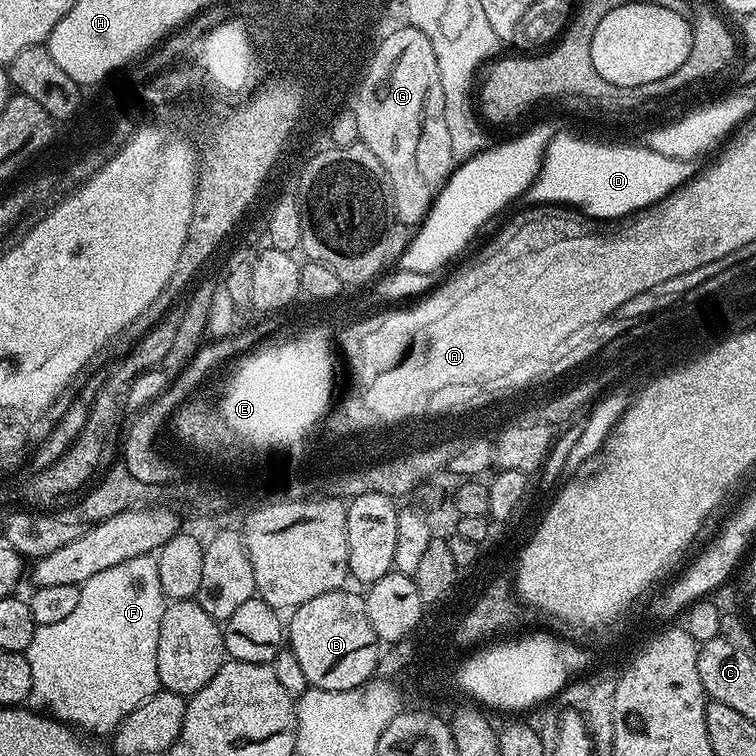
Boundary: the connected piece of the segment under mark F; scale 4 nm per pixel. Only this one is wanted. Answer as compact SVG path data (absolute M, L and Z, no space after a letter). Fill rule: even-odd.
M155 555L130 558L126 562L118 562L118 566L110 566L110 570L102 570L102 574L94 574L94 578L90 578L85 584L80 585L78 606L67 618L62 618L62 622L53 622L51 626L37 624L34 630L34 639L31 640L26 653L30 662L30 678L32 679L32 689L28 695L27 703L33 709L39 710L73 729L89 728L92 732L111 733L142 701L149 700L150 697L161 691L156 655L158 654L158 630L165 607L166 597L162 590L162 582L158 582L158 562Z

